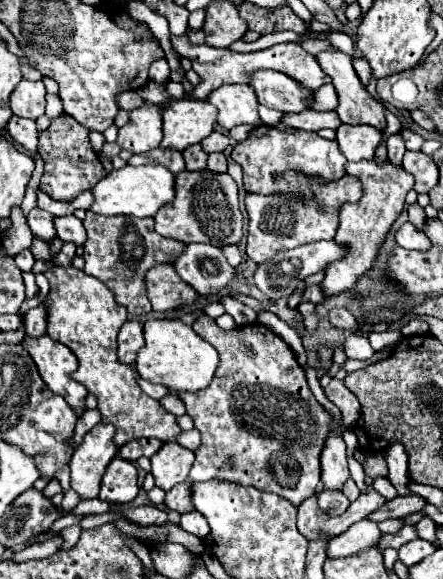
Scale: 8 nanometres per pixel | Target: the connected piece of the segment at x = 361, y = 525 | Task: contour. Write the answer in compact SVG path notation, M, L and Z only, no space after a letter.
M365 518L361 522L355 522L353 526L349 526L343 534L335 536L327 546L327 556L343 558L349 554L357 554L357 550L377 544L379 536L381 536L381 530L377 528L377 524Z

